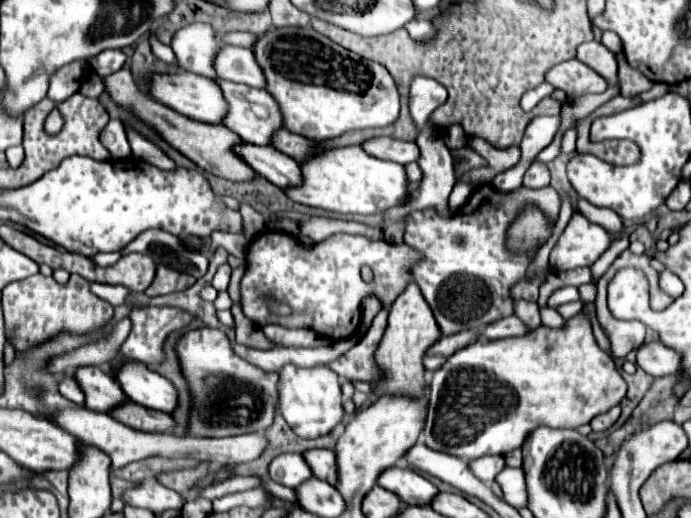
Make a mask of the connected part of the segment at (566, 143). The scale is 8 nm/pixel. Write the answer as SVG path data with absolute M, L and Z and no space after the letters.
M570 129L564 133L564 139L562 139L562 153L574 153L576 151L576 129Z

